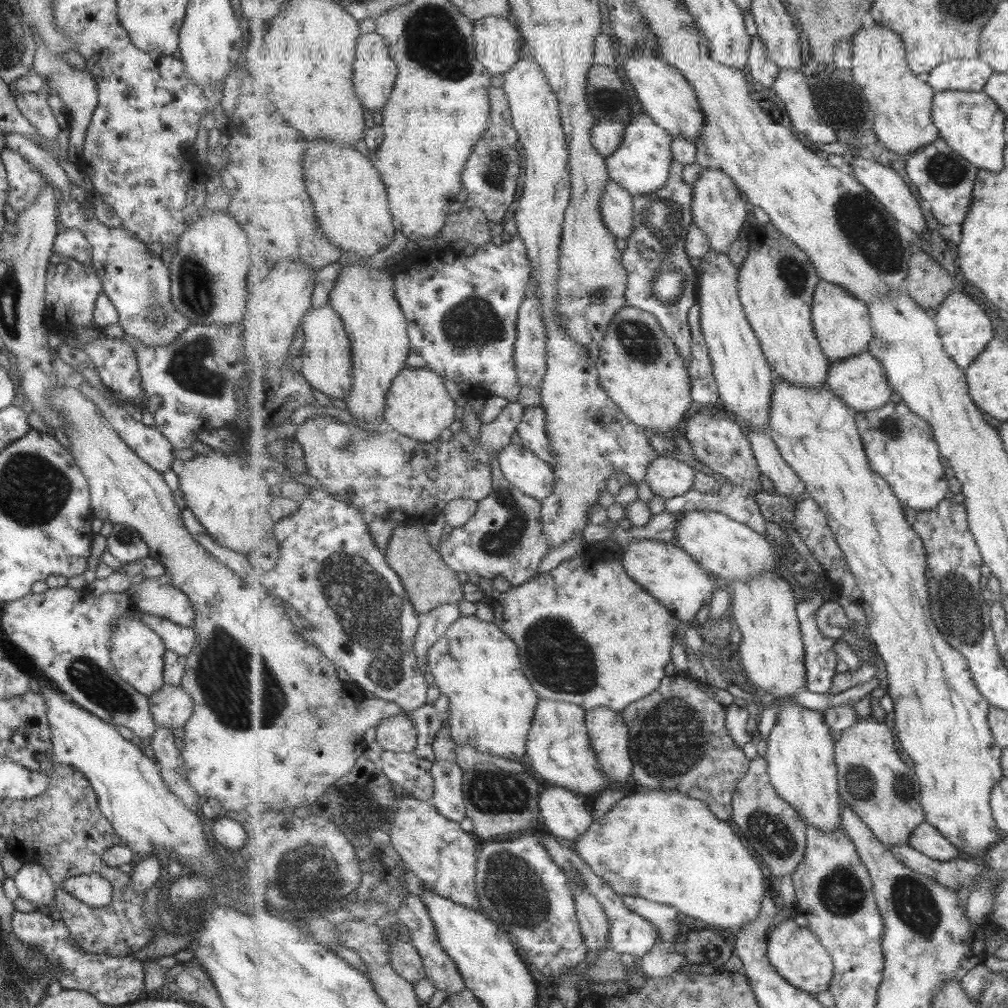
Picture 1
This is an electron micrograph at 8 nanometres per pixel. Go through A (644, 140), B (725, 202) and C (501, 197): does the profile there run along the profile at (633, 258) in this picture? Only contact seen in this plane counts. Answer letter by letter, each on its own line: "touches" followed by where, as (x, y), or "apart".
A: touches (662, 186)
B: touches (692, 203)
C: apart

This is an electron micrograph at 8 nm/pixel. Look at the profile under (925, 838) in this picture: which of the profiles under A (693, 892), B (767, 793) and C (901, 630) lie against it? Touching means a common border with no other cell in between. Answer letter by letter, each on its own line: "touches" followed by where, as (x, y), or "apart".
A: apart
B: apart
C: touches (944, 836)

